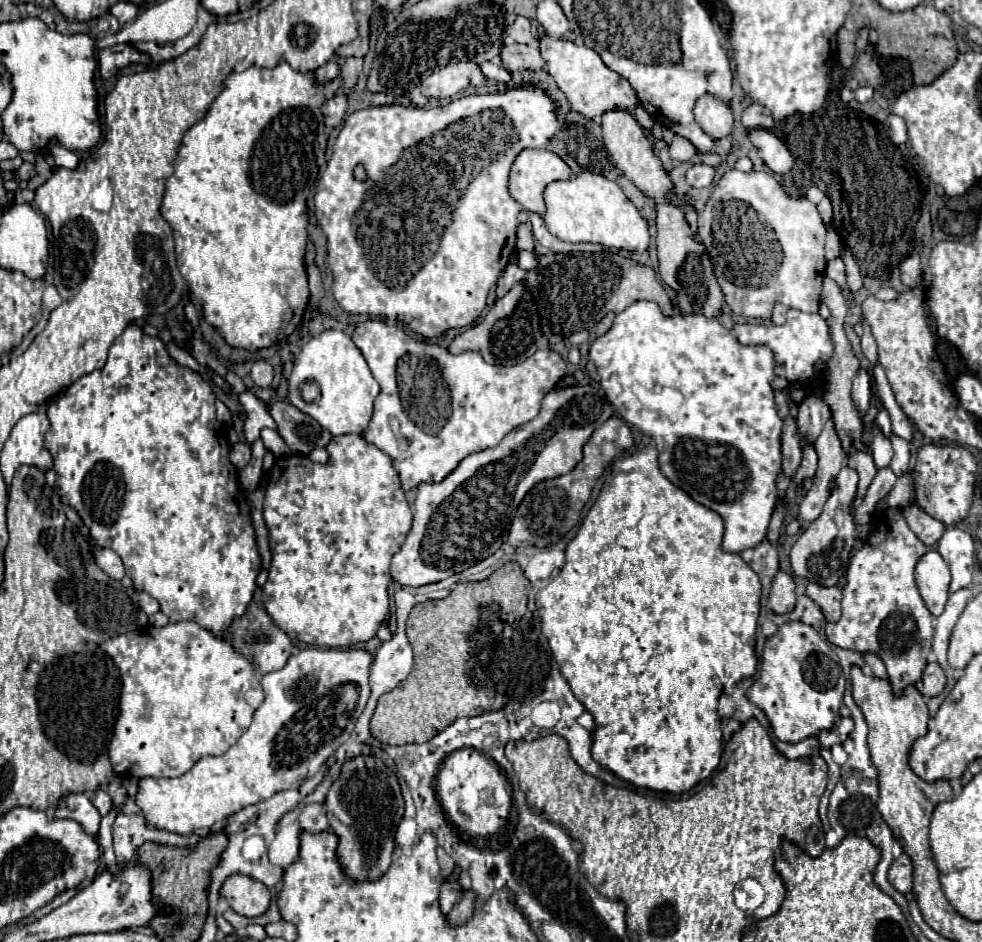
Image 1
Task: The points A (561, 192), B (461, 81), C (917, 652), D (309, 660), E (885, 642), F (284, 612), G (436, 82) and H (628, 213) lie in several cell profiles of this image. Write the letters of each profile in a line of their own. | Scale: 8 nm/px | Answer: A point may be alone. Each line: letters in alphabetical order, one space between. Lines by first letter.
A H
B G
C E
D
F

